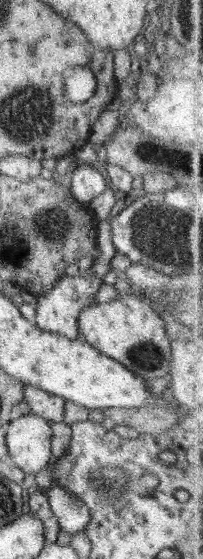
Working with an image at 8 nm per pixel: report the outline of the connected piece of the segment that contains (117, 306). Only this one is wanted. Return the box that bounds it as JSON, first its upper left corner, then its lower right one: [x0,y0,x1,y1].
[78,295,171,381]

